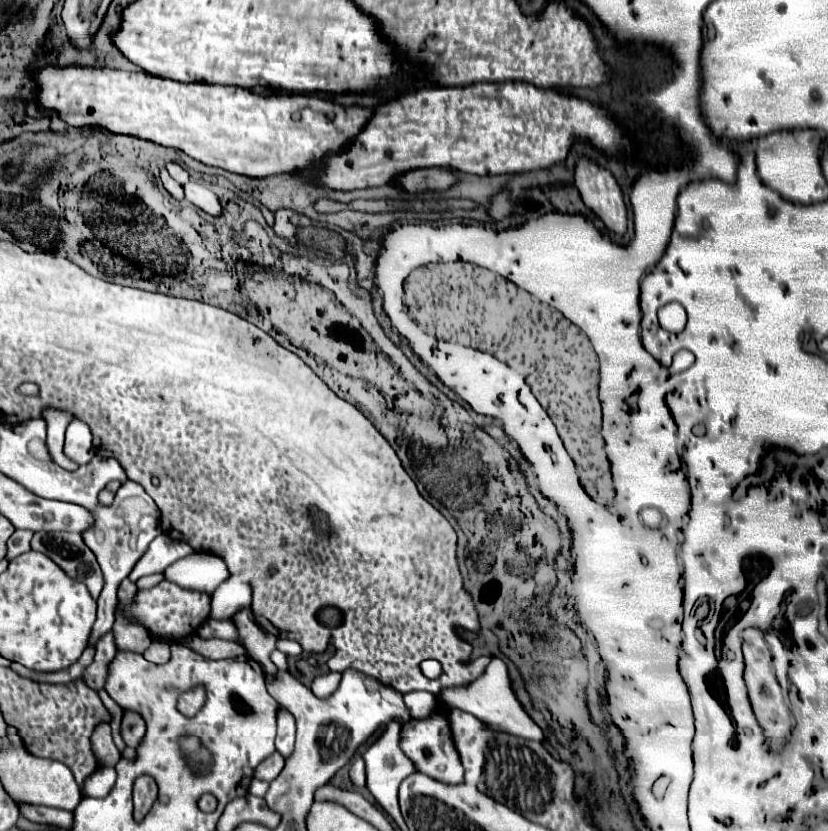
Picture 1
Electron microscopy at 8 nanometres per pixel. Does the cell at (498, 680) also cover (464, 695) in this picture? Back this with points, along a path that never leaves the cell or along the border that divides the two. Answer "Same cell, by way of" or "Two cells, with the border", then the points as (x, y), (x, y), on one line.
Same cell, by way of (464, 697)

